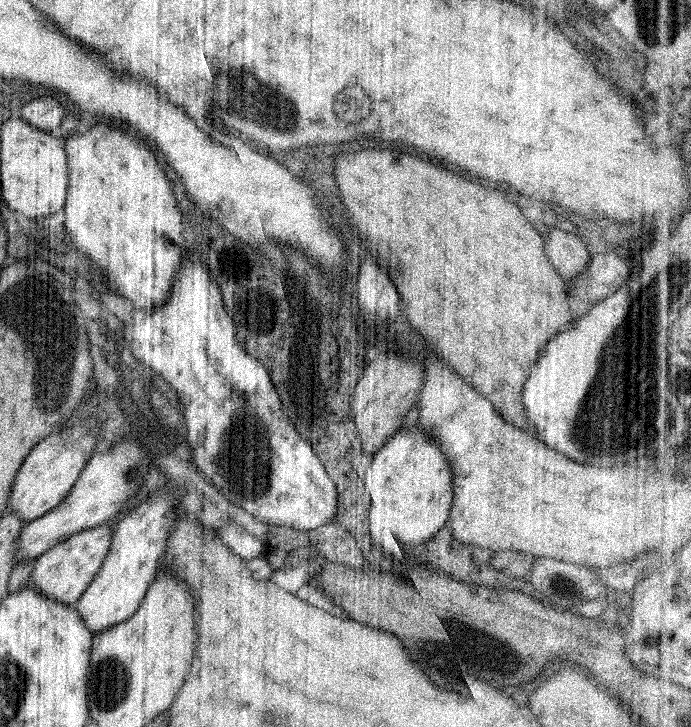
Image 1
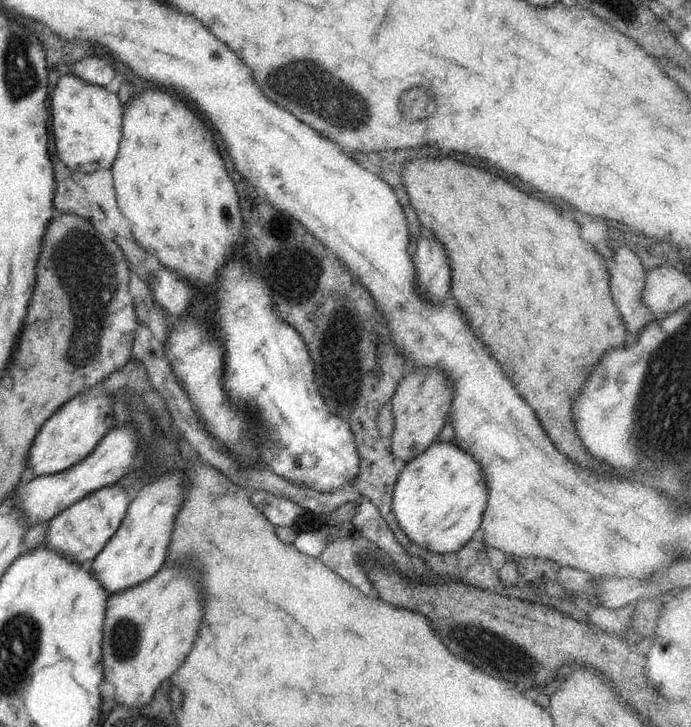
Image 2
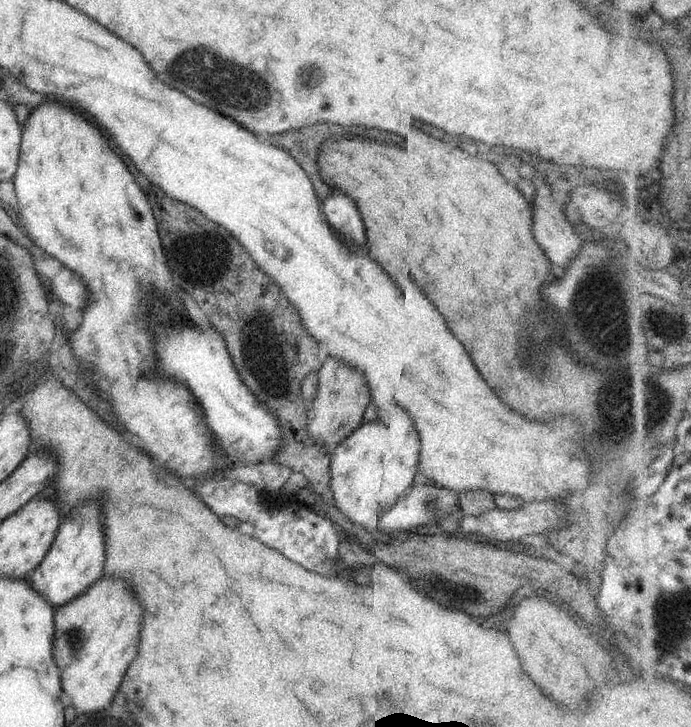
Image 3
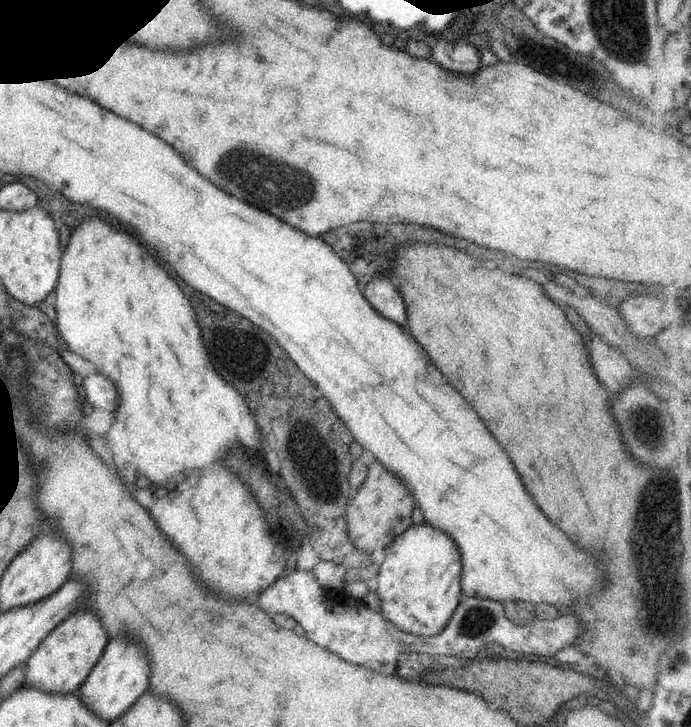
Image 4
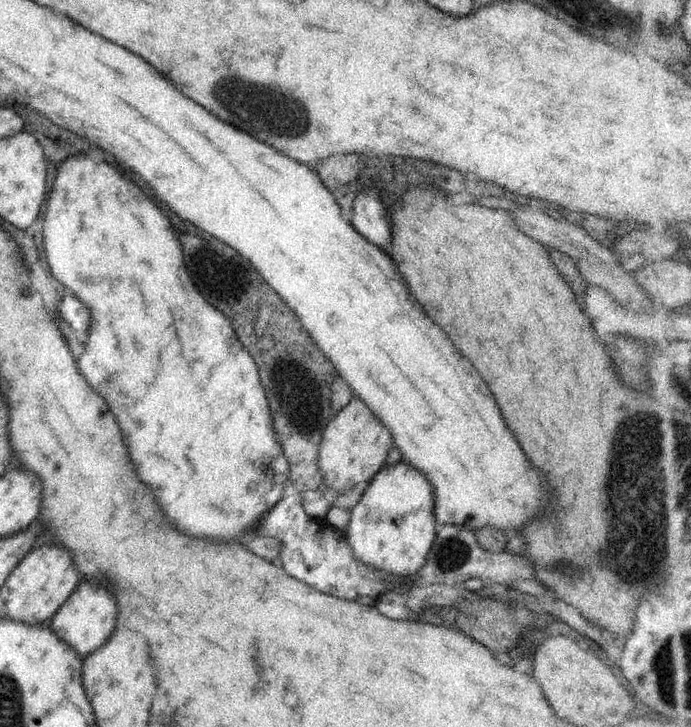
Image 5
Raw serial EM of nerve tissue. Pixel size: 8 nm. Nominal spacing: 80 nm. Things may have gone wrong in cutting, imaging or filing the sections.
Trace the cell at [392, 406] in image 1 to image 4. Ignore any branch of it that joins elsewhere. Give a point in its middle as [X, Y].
[382, 509]

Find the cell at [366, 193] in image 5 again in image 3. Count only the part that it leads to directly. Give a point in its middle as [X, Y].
[340, 212]

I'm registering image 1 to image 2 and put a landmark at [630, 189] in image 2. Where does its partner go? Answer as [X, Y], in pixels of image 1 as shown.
[570, 176]

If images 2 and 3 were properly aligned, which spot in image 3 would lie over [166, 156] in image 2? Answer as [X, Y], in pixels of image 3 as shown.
[67, 156]

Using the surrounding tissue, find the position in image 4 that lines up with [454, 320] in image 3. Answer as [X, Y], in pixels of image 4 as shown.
[499, 435]

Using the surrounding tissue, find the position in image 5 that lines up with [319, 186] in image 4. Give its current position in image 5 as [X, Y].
[309, 115]

